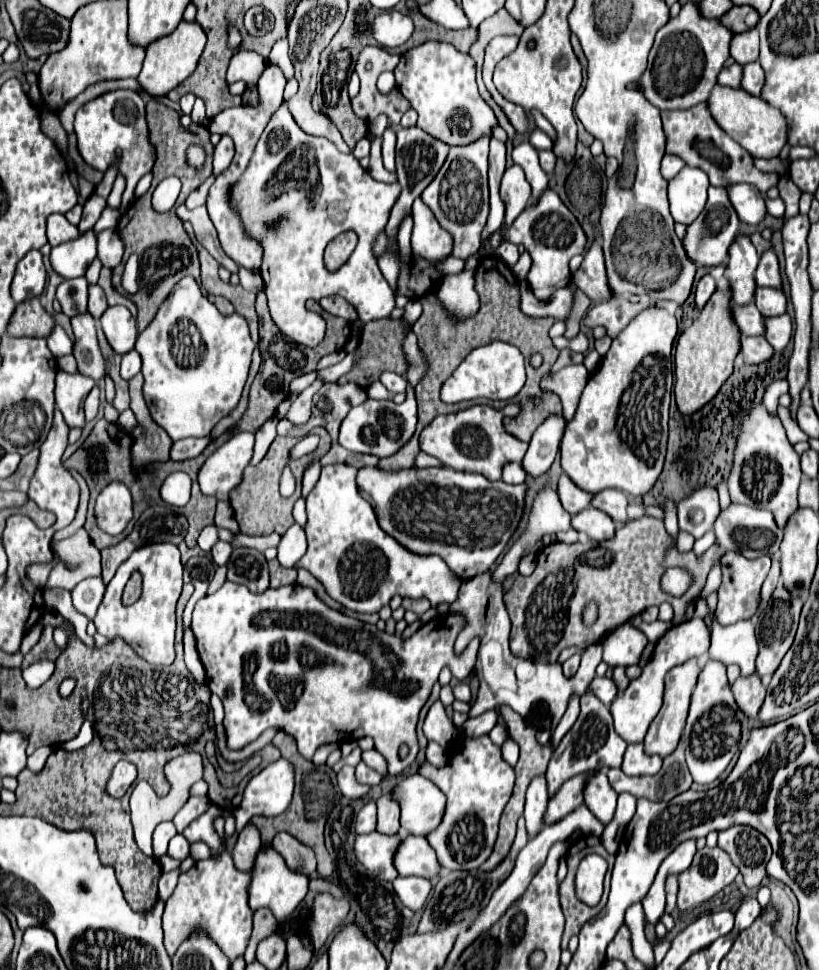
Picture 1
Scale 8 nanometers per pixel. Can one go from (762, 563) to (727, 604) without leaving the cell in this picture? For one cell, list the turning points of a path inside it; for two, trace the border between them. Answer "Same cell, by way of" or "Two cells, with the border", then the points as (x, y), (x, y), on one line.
Same cell, by way of (743, 585)

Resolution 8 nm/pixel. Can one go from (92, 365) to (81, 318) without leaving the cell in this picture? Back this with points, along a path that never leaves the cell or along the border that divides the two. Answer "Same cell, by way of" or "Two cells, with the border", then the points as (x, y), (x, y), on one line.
Same cell, by way of (95, 362), (88, 332)

